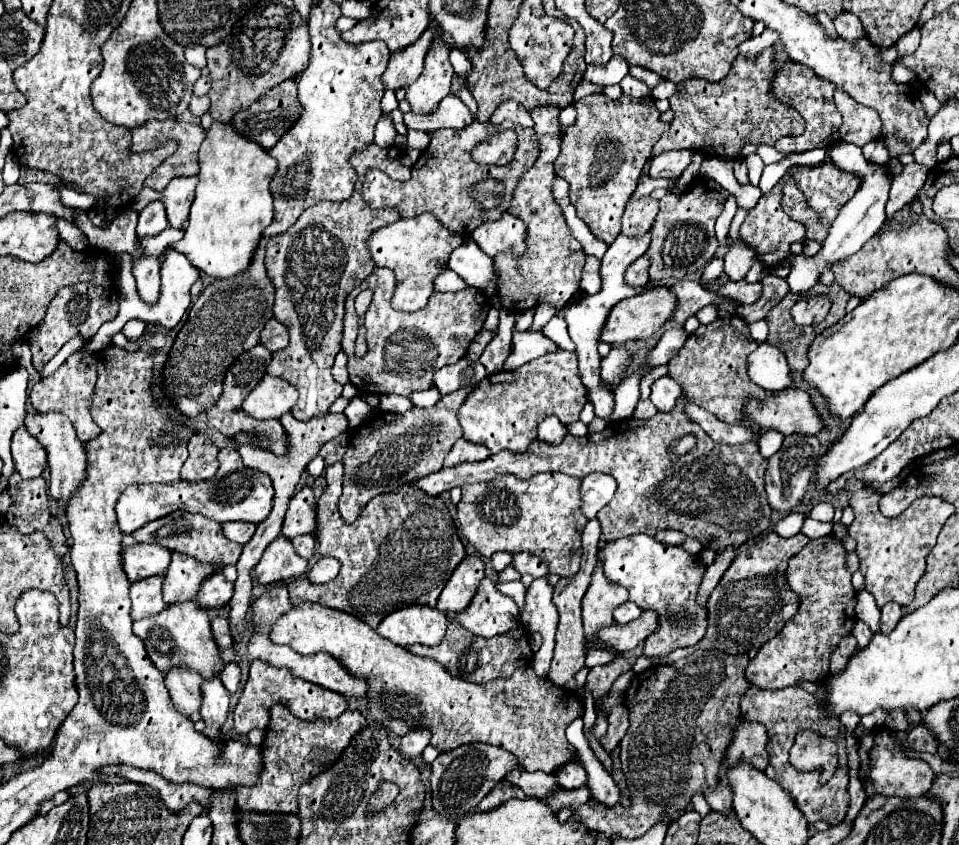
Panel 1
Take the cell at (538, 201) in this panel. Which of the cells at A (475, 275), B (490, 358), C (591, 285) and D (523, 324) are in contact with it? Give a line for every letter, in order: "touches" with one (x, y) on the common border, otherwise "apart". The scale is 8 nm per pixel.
A: touches (497, 275)
B: touches (509, 310)
C: touches (581, 271)
D: touches (526, 310)

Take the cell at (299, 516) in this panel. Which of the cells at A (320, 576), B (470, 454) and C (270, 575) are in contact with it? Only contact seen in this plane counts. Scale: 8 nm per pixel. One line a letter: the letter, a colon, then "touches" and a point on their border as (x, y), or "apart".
A: apart
B: apart
C: touches (284, 537)

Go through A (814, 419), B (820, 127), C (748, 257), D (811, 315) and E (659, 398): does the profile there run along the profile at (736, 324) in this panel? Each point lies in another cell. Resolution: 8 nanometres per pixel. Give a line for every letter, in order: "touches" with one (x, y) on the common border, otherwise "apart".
A: touches (750, 417)
B: apart
C: apart
D: apart
E: touches (677, 382)

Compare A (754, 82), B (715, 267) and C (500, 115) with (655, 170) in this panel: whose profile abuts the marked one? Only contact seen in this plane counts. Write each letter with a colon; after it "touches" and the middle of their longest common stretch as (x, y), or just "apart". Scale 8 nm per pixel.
A: touches (673, 149)
B: apart
C: apart

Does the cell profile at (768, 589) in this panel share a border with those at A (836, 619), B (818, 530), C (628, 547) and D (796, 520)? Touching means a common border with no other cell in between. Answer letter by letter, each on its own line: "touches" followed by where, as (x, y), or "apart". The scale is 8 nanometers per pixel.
A: touches (793, 591)
B: touches (805, 535)
C: touches (685, 646)
D: touches (782, 536)

